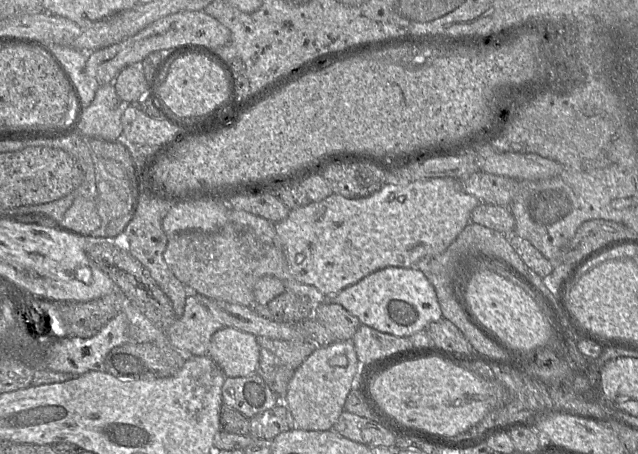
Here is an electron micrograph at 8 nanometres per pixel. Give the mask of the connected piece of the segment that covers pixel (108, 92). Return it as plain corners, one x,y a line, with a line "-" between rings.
114,83
99,86
92,103
84,107
83,103
79,111
75,134
82,134
107,141
116,141
123,133
121,117
124,103
118,97

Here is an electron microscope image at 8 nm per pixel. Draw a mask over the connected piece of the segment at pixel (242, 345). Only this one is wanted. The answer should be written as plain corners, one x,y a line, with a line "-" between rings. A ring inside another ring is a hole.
224,326
212,336
207,355
219,365
226,377
244,377
257,373
260,349
255,335

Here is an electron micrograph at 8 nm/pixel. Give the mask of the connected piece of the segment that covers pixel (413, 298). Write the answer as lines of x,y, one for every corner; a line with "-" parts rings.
390,266
377,270
356,284
344,288
335,295
334,301
356,316
361,324
397,337
410,337
412,334
425,329
431,322
443,318
435,288
425,274
417,268

